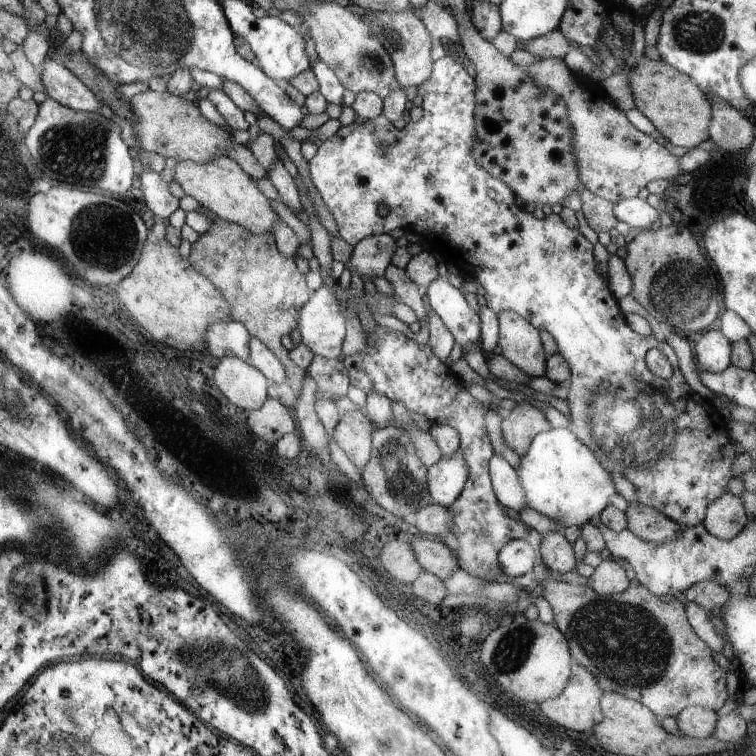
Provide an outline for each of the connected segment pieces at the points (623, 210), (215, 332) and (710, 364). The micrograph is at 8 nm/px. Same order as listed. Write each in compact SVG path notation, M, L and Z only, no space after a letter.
M639 197L621 200L615 204L615 214L622 222L634 228L652 229L652 224L658 220L660 212L652 208L648 201Z
M230 321L217 322L210 325L205 333L207 354L223 359L224 357L238 357L249 363L251 357L251 334L241 323Z
M707 330L694 344L694 356L702 370L725 371L732 364L732 343L719 330Z

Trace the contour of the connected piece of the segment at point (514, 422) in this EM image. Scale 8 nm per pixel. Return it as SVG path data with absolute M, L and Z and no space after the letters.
M522 401L503 416L501 432L506 444L522 458L537 434L552 429L553 425L543 410L534 403Z

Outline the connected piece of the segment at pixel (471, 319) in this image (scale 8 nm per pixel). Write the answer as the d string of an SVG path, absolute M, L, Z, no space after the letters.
M439 276L429 284L425 299L428 308L434 310L440 317L440 320L450 329L455 344L460 346L462 356L466 359L470 368L472 368L474 372L477 372L482 378L490 379L488 377L489 368L486 364L486 354L482 351L482 348L478 348L478 340L481 340L481 317L478 312L474 311L474 308L471 308L470 304L466 302L464 293L460 292L460 289L454 288L452 284L448 284L446 278Z

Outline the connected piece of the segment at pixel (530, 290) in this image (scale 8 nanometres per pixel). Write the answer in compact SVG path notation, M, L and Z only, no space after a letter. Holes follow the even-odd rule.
M448 54L441 57L434 62L434 70L432 76L429 76L422 86L417 87L417 95L422 97L421 108L423 116L418 122L410 122L402 130L398 130L394 125L382 114L369 120L363 126L358 126L356 123L351 125L344 125L326 141L317 148L317 153L314 158L311 158L307 163L309 166L310 176L316 190L320 192L320 196L324 204L330 210L334 220L336 221L340 237L350 243L350 246L355 247L363 238L392 232L396 228L402 228L406 232L413 232L422 237L422 243L436 256L440 256L449 268L453 268L462 275L469 275L475 278L478 282L481 292L486 299L486 304L496 313L505 313L512 311L522 315L530 323L533 323L538 330L549 332L552 338L556 341L558 352L568 362L571 370L571 379L568 381L568 404L569 404L569 426L573 433L577 435L582 442L585 443L590 450L595 450L601 457L601 462L605 463L607 470L613 477L613 482L617 483L618 492L624 496L628 503L636 503L644 505L645 507L657 510L670 520L681 524L684 528L695 527L702 525L705 520L705 514L709 505L720 498L726 488L732 474L732 462L736 458L736 444L728 432L728 418L724 414L720 414L712 404L711 400L704 399L698 396L684 380L684 376L680 374L678 368L678 358L676 352L670 344L659 341L654 335L642 336L634 332L628 326L627 320L624 320L622 310L618 308L616 298L612 296L612 292L608 290L606 280L598 272L596 272L596 262L594 262L594 254L592 254L592 244L580 236L580 232L574 228L566 226L566 223L555 213L547 211L547 216L542 220L536 220L532 216L532 212L528 214L526 209L522 206L516 205L517 195L506 186L505 182L498 180L494 175L491 175L483 168L477 165L474 157L471 155L471 146L473 143L474 134L474 109L476 106L475 99L475 80L468 75L466 69L462 65L455 62ZM386 205L389 208L387 216L381 216L378 213L380 206ZM650 348L658 348L665 353L673 368L673 373L668 380L654 376L646 362L644 356Z

